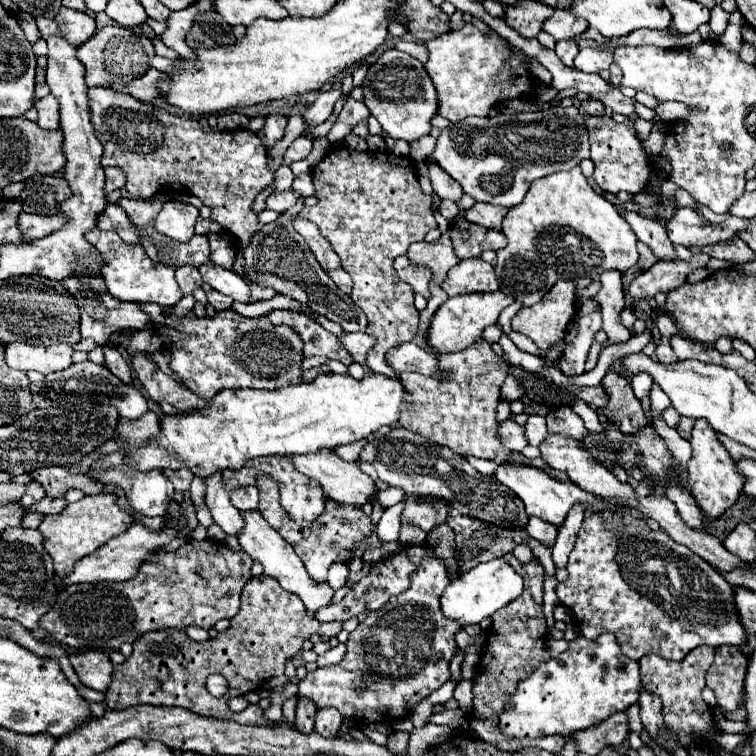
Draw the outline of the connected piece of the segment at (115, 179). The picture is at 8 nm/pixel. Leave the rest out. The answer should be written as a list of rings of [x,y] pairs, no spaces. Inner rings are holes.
[[[107,167],[105,169],[105,195],[115,191],[115,189],[123,189],[125,187],[125,175],[121,169],[117,167]]]

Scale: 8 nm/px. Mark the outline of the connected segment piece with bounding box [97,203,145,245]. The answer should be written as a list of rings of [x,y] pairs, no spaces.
[[[107,203],[105,211],[97,217],[97,227],[103,231],[115,231],[123,241],[133,245],[141,245],[141,241],[145,241],[145,233],[141,233],[141,229],[129,221],[129,215],[117,203]]]

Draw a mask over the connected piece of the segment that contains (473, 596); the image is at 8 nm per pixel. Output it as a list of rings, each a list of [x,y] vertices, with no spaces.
[[[497,557],[487,563],[479,563],[471,571],[453,579],[441,595],[441,609],[447,617],[457,619],[461,625],[481,623],[501,607],[515,601],[521,593],[523,593],[523,577],[515,573],[515,569],[509,567],[509,563],[505,563],[503,557]]]

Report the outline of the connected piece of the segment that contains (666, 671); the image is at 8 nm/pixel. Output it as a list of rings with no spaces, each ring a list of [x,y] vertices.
[[[701,645],[689,651],[681,661],[667,660],[655,653],[647,653],[645,657],[639,659],[643,687],[649,693],[661,697],[665,725],[677,735],[683,747],[699,747],[707,751],[719,749],[719,743],[715,739],[715,719],[709,713],[707,703],[701,699],[701,689],[705,687],[705,673],[713,663],[713,655],[715,655],[713,647]]]

